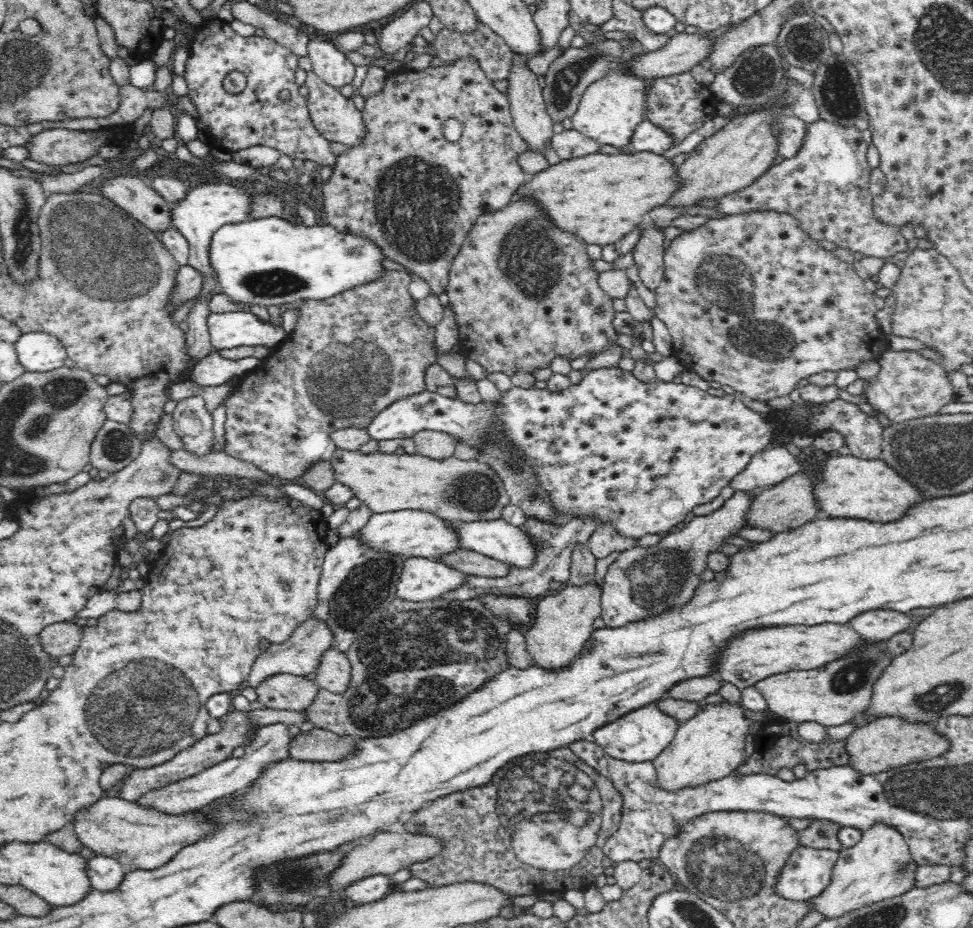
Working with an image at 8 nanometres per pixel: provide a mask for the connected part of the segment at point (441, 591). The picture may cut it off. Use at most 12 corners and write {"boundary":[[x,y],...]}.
{"boundary":[[407,557],[398,597],[443,599],[472,577],[434,558]]}

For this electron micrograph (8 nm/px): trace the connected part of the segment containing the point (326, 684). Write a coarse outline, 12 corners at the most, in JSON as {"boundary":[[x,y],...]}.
{"boundary":[[328,650],[315,683],[340,694],[351,685],[347,655]]}

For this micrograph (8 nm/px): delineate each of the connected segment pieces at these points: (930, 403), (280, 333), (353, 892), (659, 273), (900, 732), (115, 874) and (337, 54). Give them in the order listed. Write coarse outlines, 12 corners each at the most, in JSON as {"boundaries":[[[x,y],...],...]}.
{"boundaries":[[[888,348],[867,398],[890,425],[957,398],[939,361]],[[230,307],[210,313],[216,350],[262,346],[272,352],[290,336],[282,324]],[[381,874],[344,887],[346,898],[358,904],[382,900],[390,878]],[[649,220],[634,248],[640,280],[655,294],[664,280],[663,231]],[[879,717],[845,742],[862,774],[951,749],[934,722]],[[116,859],[87,860],[94,889],[119,887],[128,869]],[[311,40],[313,71],[339,90],[357,66],[332,42]]]}

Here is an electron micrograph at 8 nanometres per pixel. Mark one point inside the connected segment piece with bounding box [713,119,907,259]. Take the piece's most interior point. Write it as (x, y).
(825, 187)

